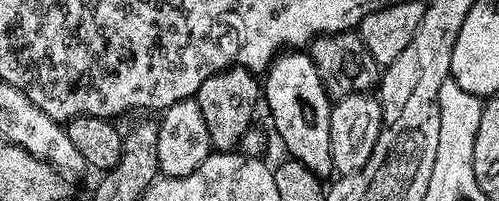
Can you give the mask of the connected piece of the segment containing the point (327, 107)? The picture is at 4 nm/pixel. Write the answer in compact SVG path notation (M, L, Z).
M303 51L280 52L267 68L261 93L265 105L271 108L275 133L287 148L286 156L290 160L305 163L313 175L321 179L330 178L335 173L333 151L329 144L329 119L333 102L328 97L310 56Z

